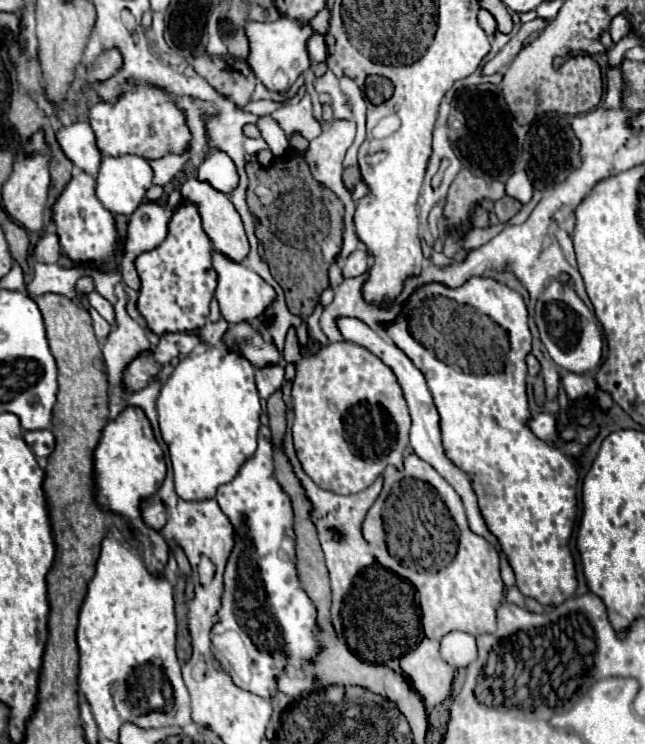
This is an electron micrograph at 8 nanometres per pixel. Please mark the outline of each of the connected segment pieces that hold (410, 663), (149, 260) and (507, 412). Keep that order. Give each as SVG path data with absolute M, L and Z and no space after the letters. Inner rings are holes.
M424 638L420 646L402 656L400 666L428 710L450 698L454 668L440 656L440 642Z
M182 202L168 224L168 236L154 250L142 252L136 258L140 276L140 292L136 308L146 320L146 326L156 336L166 332L194 332L206 324L208 306L216 290L216 274L212 268L212 240L202 230L198 206Z
M472 276L470 280L466 280L458 288L450 288L446 284L440 284L440 282L430 282L430 284L422 286L422 288L418 288L416 292L412 292L410 298L406 300L406 308L402 306L402 312L392 322L382 324L382 328L392 338L392 342L414 362L414 366L426 376L428 388L432 392L434 404L436 404L438 414L440 414L442 446L446 450L446 458L450 458L450 462L454 462L454 466L458 466L470 478L472 490L474 490L474 494L478 498L480 514L482 514L488 530L496 536L498 548L508 558L510 568L514 570L518 590L524 596L536 598L540 604L562 604L564 600L568 600L574 594L576 584L578 584L576 582L574 560L572 560L572 554L570 554L570 548L568 548L568 540L572 536L572 526L574 526L574 520L576 520L576 484L578 484L578 472L576 472L574 464L570 460L566 460L566 456L556 446L550 446L548 442L544 442L538 436L534 436L534 432L530 430L530 424L528 424L530 418L532 418L532 412L528 408L528 396L526 396L526 376L528 376L526 356L532 352L532 334L530 334L530 328L528 328L528 310L526 310L526 304L524 304L522 296L516 290L508 288L504 282L498 282L494 278ZM512 334L516 336L516 358L514 360L506 358L508 352L510 352Z

